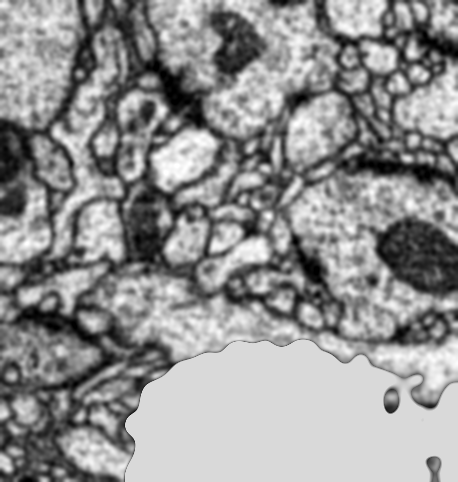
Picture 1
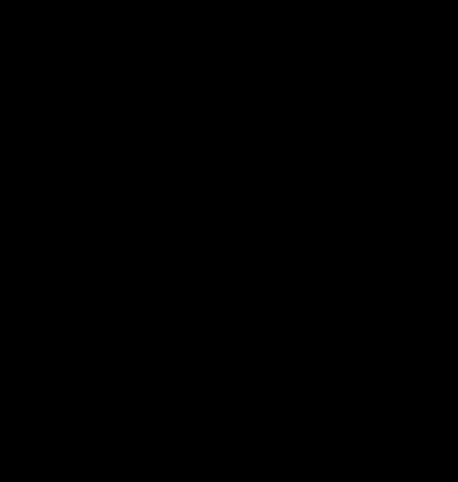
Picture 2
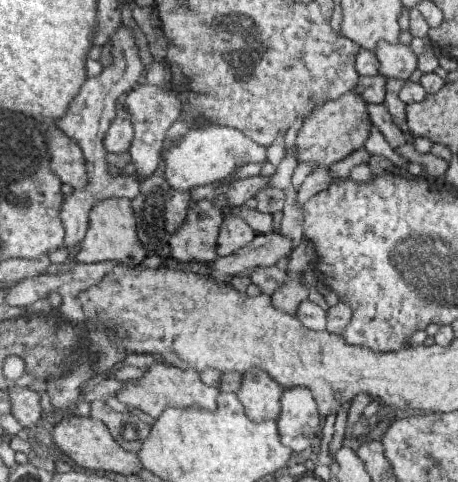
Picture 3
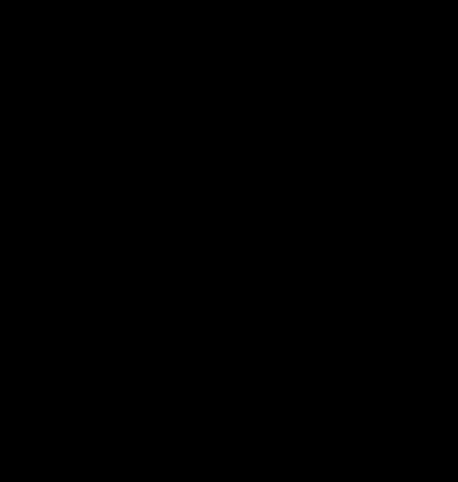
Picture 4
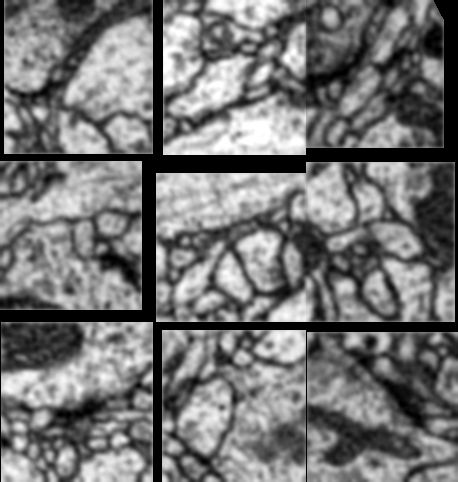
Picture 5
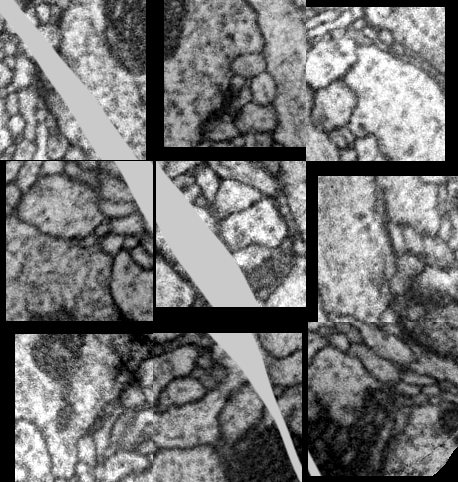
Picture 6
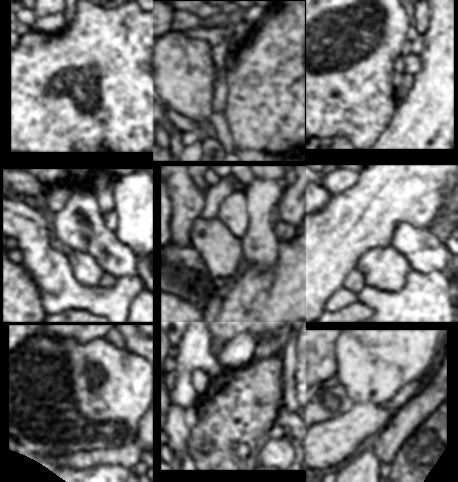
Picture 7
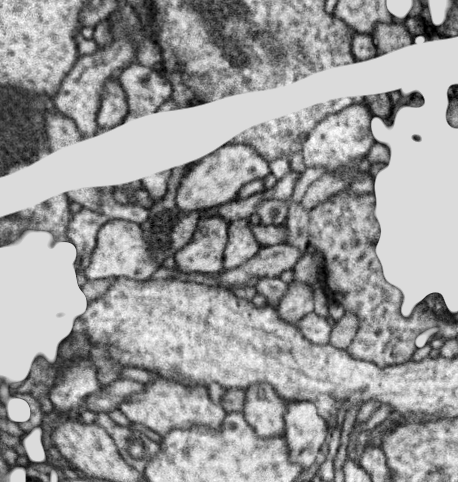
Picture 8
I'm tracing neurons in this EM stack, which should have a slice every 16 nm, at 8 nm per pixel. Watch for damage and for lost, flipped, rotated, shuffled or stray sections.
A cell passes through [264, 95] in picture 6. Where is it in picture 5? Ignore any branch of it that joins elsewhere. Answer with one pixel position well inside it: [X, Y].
[109, 225]

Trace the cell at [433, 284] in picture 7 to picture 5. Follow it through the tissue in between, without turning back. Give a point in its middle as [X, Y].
[132, 63]

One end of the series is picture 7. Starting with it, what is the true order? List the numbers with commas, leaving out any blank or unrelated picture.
7, 1, 3, 6, 8, 5

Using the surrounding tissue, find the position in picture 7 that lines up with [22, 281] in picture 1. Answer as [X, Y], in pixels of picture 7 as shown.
[167, 392]

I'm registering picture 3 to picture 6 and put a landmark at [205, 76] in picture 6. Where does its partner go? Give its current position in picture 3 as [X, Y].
[355, 274]

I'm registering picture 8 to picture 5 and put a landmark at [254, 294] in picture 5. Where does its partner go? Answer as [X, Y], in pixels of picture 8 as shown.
[231, 221]

